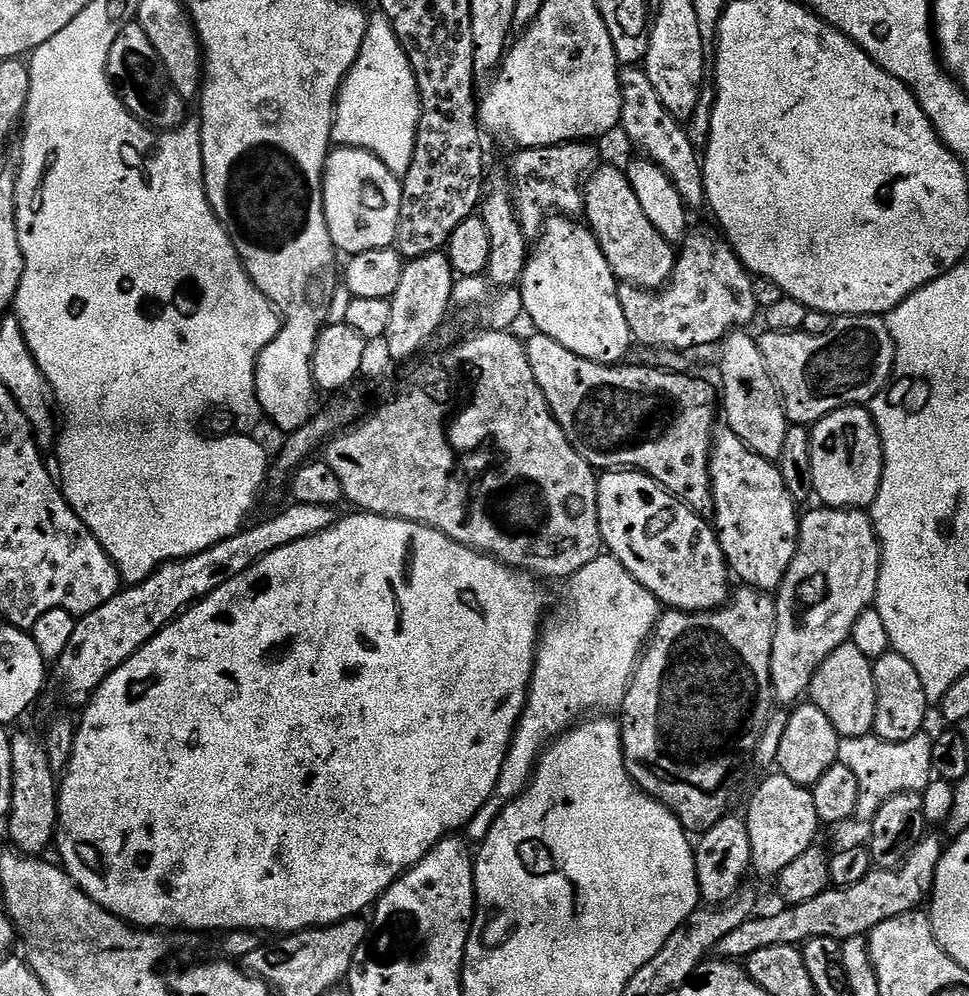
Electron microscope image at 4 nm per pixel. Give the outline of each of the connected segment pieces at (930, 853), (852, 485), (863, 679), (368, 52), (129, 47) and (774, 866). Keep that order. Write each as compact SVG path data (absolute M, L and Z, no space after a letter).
M925 834L912 847L911 854L895 868L877 867L868 872L866 878L853 884L829 886L822 894L818 894L818 898L810 898L810 902L789 904L781 907L781 912L773 916L757 914L742 922L738 930L726 934L726 938L718 942L715 955L720 958L746 958L754 954L754 950L766 950L766 946L800 946L810 938L834 938L843 942L855 936L867 936L882 922L898 918L898 914L917 911L923 905L920 903L929 899L945 847L944 840L942 842L932 834Z
M864 406L839 408L830 413L830 415L823 416L821 420L816 421L811 429L811 434L812 453L810 454L810 467L814 469L812 491L815 499L821 505L829 508L871 509L884 473L884 445L880 442L880 435L876 429L875 422L872 421L871 411Z
M846 643L838 646L834 654L827 656L812 676L810 700L830 718L834 730L840 737L866 736L874 726L876 709L876 687L872 673L873 661L858 650L858 646Z
M376 10L369 15L366 38L362 42L362 50L354 62L354 66L344 77L340 94L336 97L336 111L332 126L332 138L337 145L345 148L361 148L374 154L395 176L403 178L406 170L410 170L410 162L414 158L416 131L420 121L420 91L416 85L416 75L410 66L410 58L398 42L398 34L394 34L394 26L390 26L390 18Z
M139 22L127 24L122 34L114 40L114 46L110 46L108 76L112 79L117 96L128 107L128 113L149 128L171 130L184 123L186 101L172 89L170 74L166 74L166 66L162 58L158 58L158 50L154 50Z
M779 774L766 777L757 786L748 804L746 819L752 847L752 868L772 878L779 877L781 870L790 866L794 858L806 854L806 850L817 843L816 831L822 828L811 791Z

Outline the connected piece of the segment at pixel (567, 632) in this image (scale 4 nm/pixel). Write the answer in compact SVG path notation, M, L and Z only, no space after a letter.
M601 554L594 558L594 562L586 562L582 570L570 577L568 586L568 593L564 596L564 609L560 612L564 620L558 621L553 628L543 629L536 650L536 663L532 666L532 684L528 688L528 700L524 703L524 712L512 734L506 762L496 783L496 794L485 802L482 810L478 810L478 814L474 814L474 818L469 822L466 829L469 841L483 842L490 826L500 817L500 812L509 800L515 800L524 793L549 742L563 736L581 718L595 713L592 712L595 708L601 708L604 711L601 713L608 714L611 713L608 712L611 708L619 709L623 705L636 666L648 641L652 639L656 623L660 621L660 601L654 594L650 594L650 590L646 590L646 586L642 586L642 582L638 582L638 578L634 578L634 574L630 574L630 570L626 570L626 566L622 566L622 562L618 562L618 558L610 554Z

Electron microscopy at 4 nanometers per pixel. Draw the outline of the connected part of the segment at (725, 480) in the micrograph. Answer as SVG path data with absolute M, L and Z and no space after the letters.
M726 426L721 427L715 433L714 443L712 446L712 502L714 505L714 527L716 537L720 539L720 545L724 551L724 557L728 560L728 567L731 575L736 576L741 581L741 585L756 589L757 592L775 593L779 589L780 583L786 578L786 570L790 570L790 562L796 553L796 541L800 535L800 516L798 515L798 505L792 499L790 490L786 490L786 482L782 482L782 474L779 467L773 461L767 460L759 456L754 450L750 450L750 446L746 446L746 442L742 442L742 438L738 438Z

